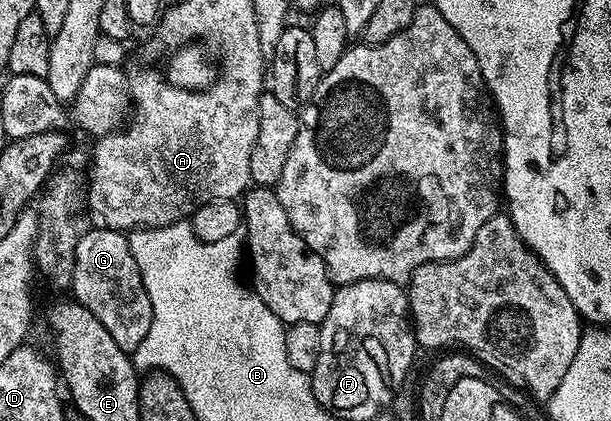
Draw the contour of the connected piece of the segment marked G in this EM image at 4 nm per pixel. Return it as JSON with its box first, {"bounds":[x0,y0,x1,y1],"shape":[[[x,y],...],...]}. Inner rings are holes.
{"bounds":[71,228,153,355],"shape":[[[88,228],[81,243],[77,243],[77,263],[73,267],[71,284],[73,297],[80,305],[93,311],[93,315],[97,315],[97,323],[113,335],[113,343],[131,355],[149,331],[153,307],[149,303],[137,259],[133,259],[133,251],[127,242],[128,234],[118,229],[98,228]]]}

